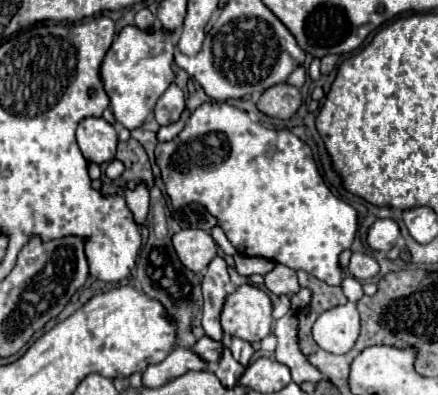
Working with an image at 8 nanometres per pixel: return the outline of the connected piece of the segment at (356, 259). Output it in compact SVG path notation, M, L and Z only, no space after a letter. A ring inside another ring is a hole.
M352 252L348 272L358 280L368 280L368 278L374 278L378 274L378 262L370 254Z

